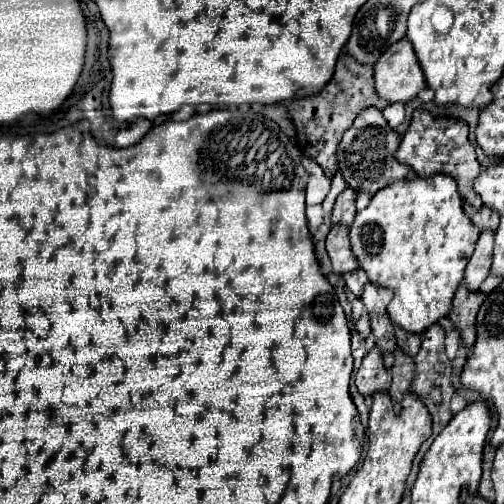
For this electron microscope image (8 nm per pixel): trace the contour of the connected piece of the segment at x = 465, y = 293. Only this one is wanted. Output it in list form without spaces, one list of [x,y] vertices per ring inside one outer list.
[[[459,286],[455,298],[453,298],[453,310],[449,314],[449,320],[453,328],[461,334],[461,342],[465,344],[467,350],[471,350],[475,342],[475,316],[479,312],[479,306],[483,304],[485,296],[477,290],[471,292],[465,286]]]

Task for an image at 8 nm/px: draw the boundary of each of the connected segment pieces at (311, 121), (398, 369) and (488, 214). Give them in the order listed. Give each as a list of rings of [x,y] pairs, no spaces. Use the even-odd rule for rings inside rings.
[[[341,54],[347,60],[339,60],[337,68],[341,68],[341,80],[327,86],[323,92],[315,96],[307,96],[301,100],[291,100],[287,102],[289,114],[293,118],[295,130],[297,130],[297,146],[305,156],[311,156],[325,172],[325,176],[333,176],[337,172],[337,162],[335,162],[335,150],[337,142],[341,140],[341,134],[353,124],[357,114],[367,108],[367,106],[377,106],[385,108],[387,102],[381,100],[375,92],[373,86],[373,70],[369,64],[359,64],[355,62],[349,54]]]
[[[395,348],[395,364],[391,368],[391,374],[393,374],[393,386],[389,390],[391,394],[391,400],[393,400],[393,406],[397,410],[401,410],[401,402],[403,402],[403,396],[411,390],[411,382],[413,382],[413,372],[415,372],[415,362],[411,356],[403,354],[401,348]]]
[[[481,208],[479,212],[471,212],[469,214],[471,216],[471,222],[473,222],[473,226],[477,228],[477,230],[495,230],[497,226],[499,226],[499,216],[497,216],[497,212],[493,212],[493,210],[489,210],[489,208]]]

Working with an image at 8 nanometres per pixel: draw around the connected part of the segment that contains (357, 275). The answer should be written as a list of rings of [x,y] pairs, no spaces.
[[[355,270],[353,274],[345,274],[343,276],[343,280],[345,280],[345,284],[347,284],[347,288],[355,294],[355,296],[361,296],[363,294],[363,288],[365,288],[365,284],[369,282],[367,280],[367,274],[365,274],[365,270]]]

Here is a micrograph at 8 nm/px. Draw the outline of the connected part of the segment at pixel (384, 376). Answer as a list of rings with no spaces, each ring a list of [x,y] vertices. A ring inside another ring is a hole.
[[[373,348],[365,358],[363,364],[355,376],[355,384],[361,396],[373,396],[375,392],[387,392],[391,384],[391,376],[383,366],[381,352]]]

